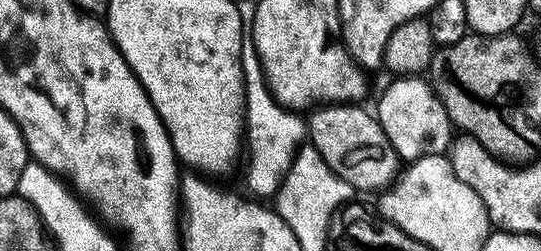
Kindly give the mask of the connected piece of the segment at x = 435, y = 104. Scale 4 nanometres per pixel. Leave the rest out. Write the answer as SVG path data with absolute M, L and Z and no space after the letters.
M398 77L378 99L376 118L399 160L413 161L426 155L441 155L452 142L452 124L444 105L429 82L422 77Z

